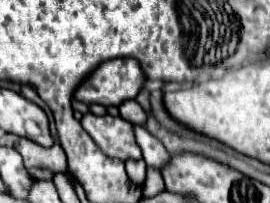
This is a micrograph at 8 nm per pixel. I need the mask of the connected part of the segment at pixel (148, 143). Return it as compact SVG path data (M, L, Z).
M134 125L134 135L136 135L136 143L140 145L140 149L144 153L146 165L152 165L152 167L160 169L168 161L166 147L142 125Z

